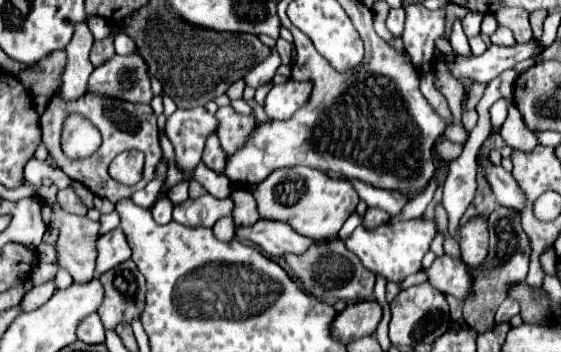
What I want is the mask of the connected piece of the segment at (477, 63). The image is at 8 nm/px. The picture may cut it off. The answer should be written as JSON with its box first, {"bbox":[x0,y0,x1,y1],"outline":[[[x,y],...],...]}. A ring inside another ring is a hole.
{"bbox":[449,38,541,84],"outline":[[[531,38],[525,44],[513,44],[513,46],[491,44],[481,56],[469,56],[469,58],[457,56],[455,64],[451,64],[449,70],[455,78],[469,76],[473,82],[487,84],[495,76],[499,76],[503,70],[511,70],[519,60],[533,58],[539,52],[541,52],[541,46],[537,38]]]}

